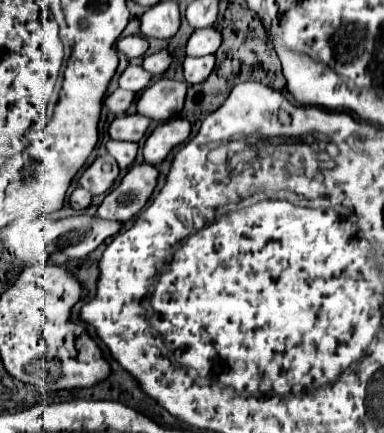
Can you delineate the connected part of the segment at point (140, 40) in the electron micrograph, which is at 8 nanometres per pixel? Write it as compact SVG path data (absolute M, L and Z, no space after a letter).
M131 35L131 37L121 37L117 41L117 51L125 53L129 59L137 59L137 57L143 57L145 51L147 51L147 39L145 37L139 37L139 35Z

